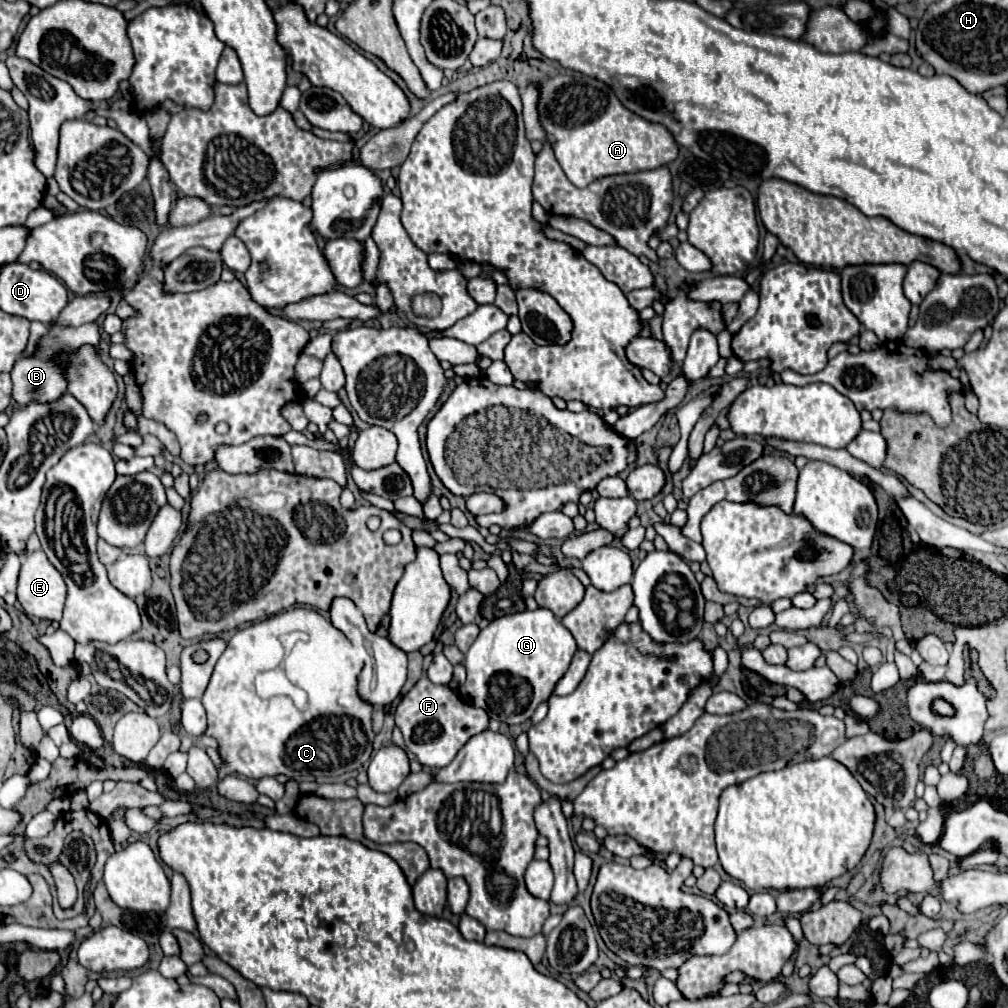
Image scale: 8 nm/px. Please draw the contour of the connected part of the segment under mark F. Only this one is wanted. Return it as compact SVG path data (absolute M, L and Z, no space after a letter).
M423 676L403 698L397 708L395 724L403 732L405 746L417 756L417 760L431 770L439 770L447 766L459 748L475 734L487 730L489 716L483 708L467 704L461 696L457 696L447 686L433 684L427 676Z

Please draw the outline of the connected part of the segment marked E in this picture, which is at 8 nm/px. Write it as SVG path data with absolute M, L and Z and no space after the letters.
M43 550L31 552L23 558L17 580L17 600L27 616L59 622L65 594L65 582Z

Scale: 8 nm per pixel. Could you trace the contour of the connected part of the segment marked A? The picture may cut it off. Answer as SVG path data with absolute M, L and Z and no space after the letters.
M563 74L563 76L555 76L543 82L541 100L539 100L539 116L547 132L547 140L553 146L553 152L555 152L555 142L557 142L557 162L561 164L563 172L577 188L585 188L593 180L611 176L611 174L641 172L641 170L667 166L679 156L679 146L675 144L673 134L663 124L653 124L629 112L607 84L595 78L583 76L583 74Z

